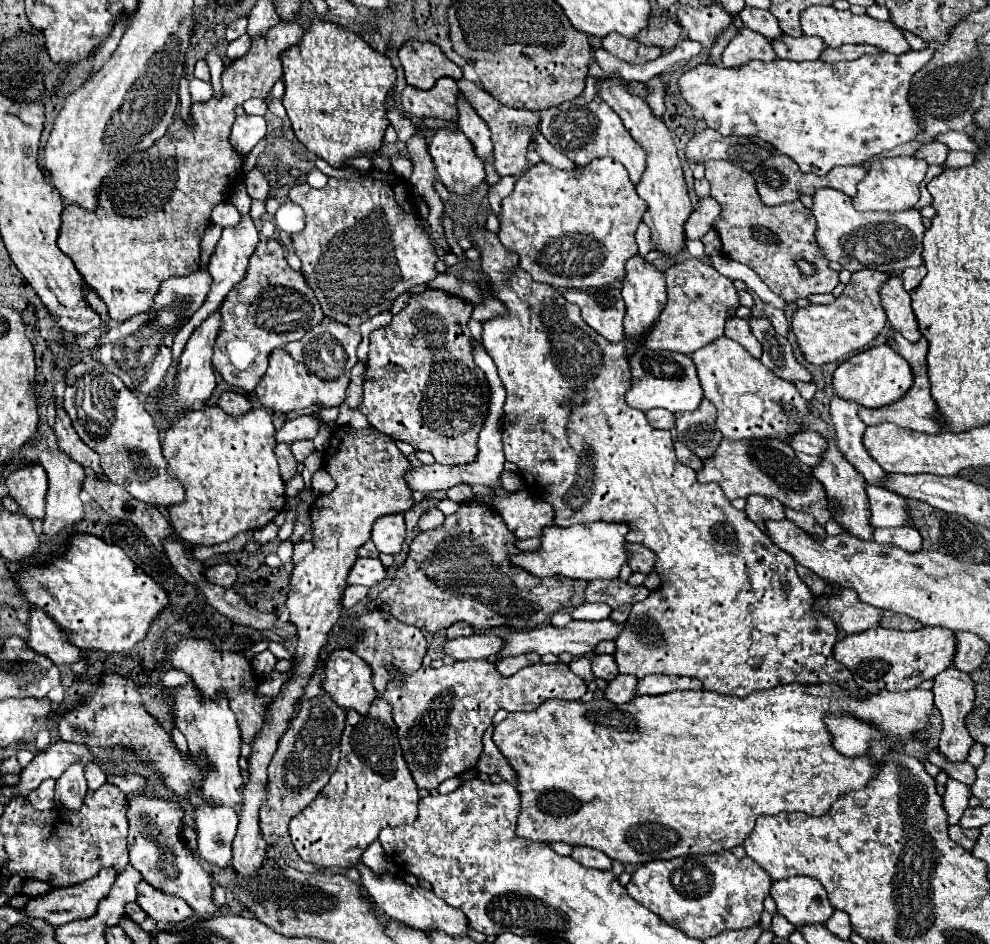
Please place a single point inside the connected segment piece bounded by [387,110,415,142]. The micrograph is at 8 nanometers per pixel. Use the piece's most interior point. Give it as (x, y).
(404, 126)

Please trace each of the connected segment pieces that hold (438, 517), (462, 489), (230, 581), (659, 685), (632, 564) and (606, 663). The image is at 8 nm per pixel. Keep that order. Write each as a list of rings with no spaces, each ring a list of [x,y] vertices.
[[[429,508],[427,512],[421,514],[419,518],[419,530],[431,530],[431,528],[439,528],[439,524],[443,522],[443,514],[437,510],[437,508]]]
[[[465,484],[455,486],[455,488],[447,490],[445,494],[447,494],[447,498],[449,498],[449,500],[453,500],[453,502],[465,502],[465,500],[471,500],[471,498],[473,498],[471,488],[469,488],[469,486],[465,486]]]
[[[227,562],[213,564],[213,566],[205,568],[203,574],[205,574],[207,582],[217,584],[217,586],[221,586],[221,588],[231,588],[231,586],[235,584],[235,580],[237,580],[237,572],[235,572],[235,568],[233,568],[231,564],[227,564]]]
[[[649,674],[639,680],[635,688],[637,694],[665,694],[671,690],[699,690],[699,680],[691,680],[685,676],[665,676],[665,674]]]
[[[625,544],[625,548],[627,548],[627,564],[633,572],[649,574],[649,572],[655,570],[653,568],[653,564],[655,564],[653,552],[643,548],[641,544]]]
[[[607,654],[591,656],[591,670],[597,678],[603,678],[603,680],[613,680],[615,674],[619,674],[615,668],[613,656],[607,656]]]

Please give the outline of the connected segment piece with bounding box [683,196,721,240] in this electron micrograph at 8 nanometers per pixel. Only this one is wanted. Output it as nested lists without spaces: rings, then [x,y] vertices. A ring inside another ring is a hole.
[[[711,196],[701,198],[699,206],[691,212],[691,216],[687,218],[687,222],[683,226],[687,240],[703,238],[711,230],[713,220],[719,216],[719,212],[721,212],[721,208],[719,208],[717,200],[713,200]]]

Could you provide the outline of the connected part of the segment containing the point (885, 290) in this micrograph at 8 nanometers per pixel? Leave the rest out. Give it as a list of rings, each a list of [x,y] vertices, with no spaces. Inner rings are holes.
[[[891,276],[891,280],[887,280],[879,288],[881,304],[885,308],[889,322],[897,332],[901,332],[907,340],[919,340],[921,332],[917,328],[917,320],[911,310],[911,298],[909,292],[903,290],[901,282],[903,282],[901,276]]]

